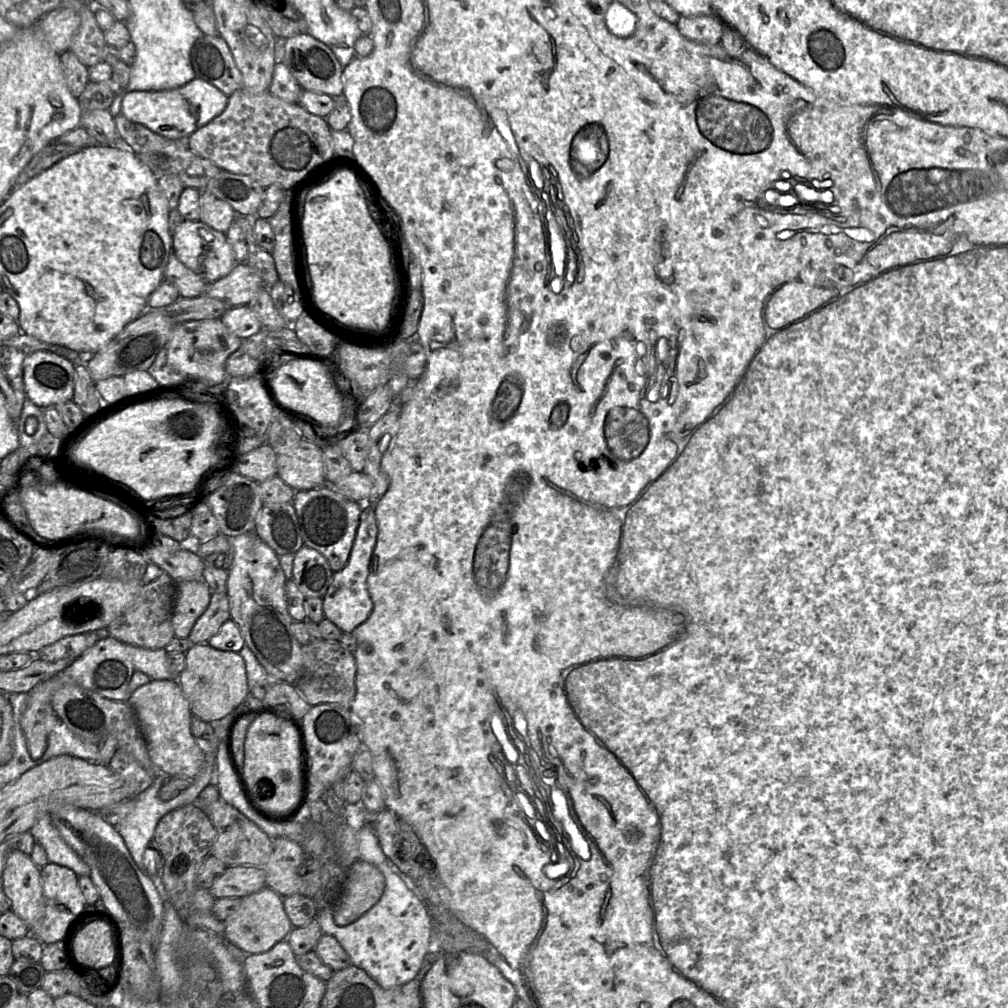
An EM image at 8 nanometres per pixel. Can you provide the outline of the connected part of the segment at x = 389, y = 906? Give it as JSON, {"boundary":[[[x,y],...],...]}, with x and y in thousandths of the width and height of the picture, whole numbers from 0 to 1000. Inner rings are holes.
{"boundary":[[[359,820],[353,826],[357,853],[362,853],[373,859],[381,868],[383,880],[376,894],[360,907],[356,912],[343,919],[335,919],[331,914],[330,900],[322,900],[315,904],[313,912],[320,927],[331,929],[348,950],[349,957],[354,958],[365,965],[380,980],[389,980],[400,977],[415,968],[423,946],[427,941],[428,934],[428,910],[422,896],[410,886],[398,872],[391,866],[384,855],[375,830],[371,824]]]}

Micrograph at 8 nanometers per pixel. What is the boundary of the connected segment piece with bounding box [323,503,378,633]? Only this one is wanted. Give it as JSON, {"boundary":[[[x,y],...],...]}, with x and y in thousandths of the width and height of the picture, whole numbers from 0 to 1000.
{"boundary":[[[360,499],[345,558],[340,564],[330,569],[329,576],[320,592],[321,612],[331,618],[339,628],[348,628],[354,621],[364,615],[370,604],[370,597],[364,585],[364,572],[367,566],[374,530],[375,523],[371,502]]]}

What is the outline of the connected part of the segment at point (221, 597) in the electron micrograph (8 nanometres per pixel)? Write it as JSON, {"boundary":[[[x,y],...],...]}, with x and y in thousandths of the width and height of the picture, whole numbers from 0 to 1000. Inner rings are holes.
{"boundary":[[[210,588],[205,604],[190,622],[187,634],[190,639],[205,638],[228,613],[225,588]]]}

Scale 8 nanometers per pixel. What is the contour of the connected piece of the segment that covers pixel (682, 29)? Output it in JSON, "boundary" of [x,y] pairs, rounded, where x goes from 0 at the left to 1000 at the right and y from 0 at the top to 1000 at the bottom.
{"boundary":[[[675,16],[670,24],[674,32],[688,42],[712,44],[718,30],[714,20],[705,16]]]}

